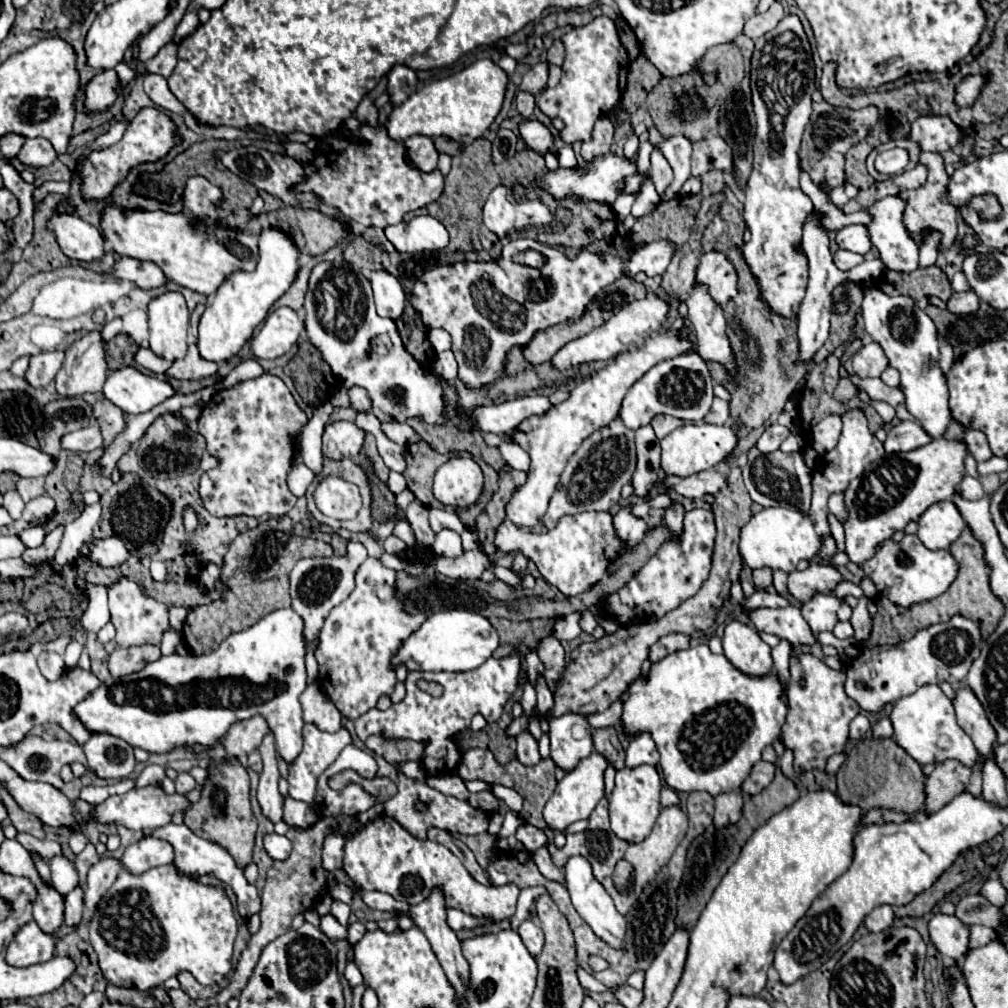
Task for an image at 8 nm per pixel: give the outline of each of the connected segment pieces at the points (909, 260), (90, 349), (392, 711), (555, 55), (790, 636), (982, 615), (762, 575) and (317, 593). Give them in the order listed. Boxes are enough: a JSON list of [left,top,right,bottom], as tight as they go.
[[865,196,919,272],[55,332,107,396],[355,654,521,776],[547,40,565,66],[743,606,817,646],[861,530,1003,648],[753,568,773,588],[291,542,367,644]]

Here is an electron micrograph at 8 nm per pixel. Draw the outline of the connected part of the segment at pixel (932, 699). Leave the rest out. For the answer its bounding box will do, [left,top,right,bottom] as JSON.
[889,684,981,768]

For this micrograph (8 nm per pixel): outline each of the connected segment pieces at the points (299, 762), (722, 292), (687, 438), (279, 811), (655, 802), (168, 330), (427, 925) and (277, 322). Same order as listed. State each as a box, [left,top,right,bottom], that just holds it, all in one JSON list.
[[289,723,351,806],[695,252,737,306],[661,424,737,476],[257,732,283,822],[609,766,661,842],[149,292,189,362],[407,888,469,1000],[251,308,303,358]]

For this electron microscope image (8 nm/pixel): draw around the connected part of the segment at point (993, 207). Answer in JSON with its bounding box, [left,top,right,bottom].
[971,194,1001,220]

